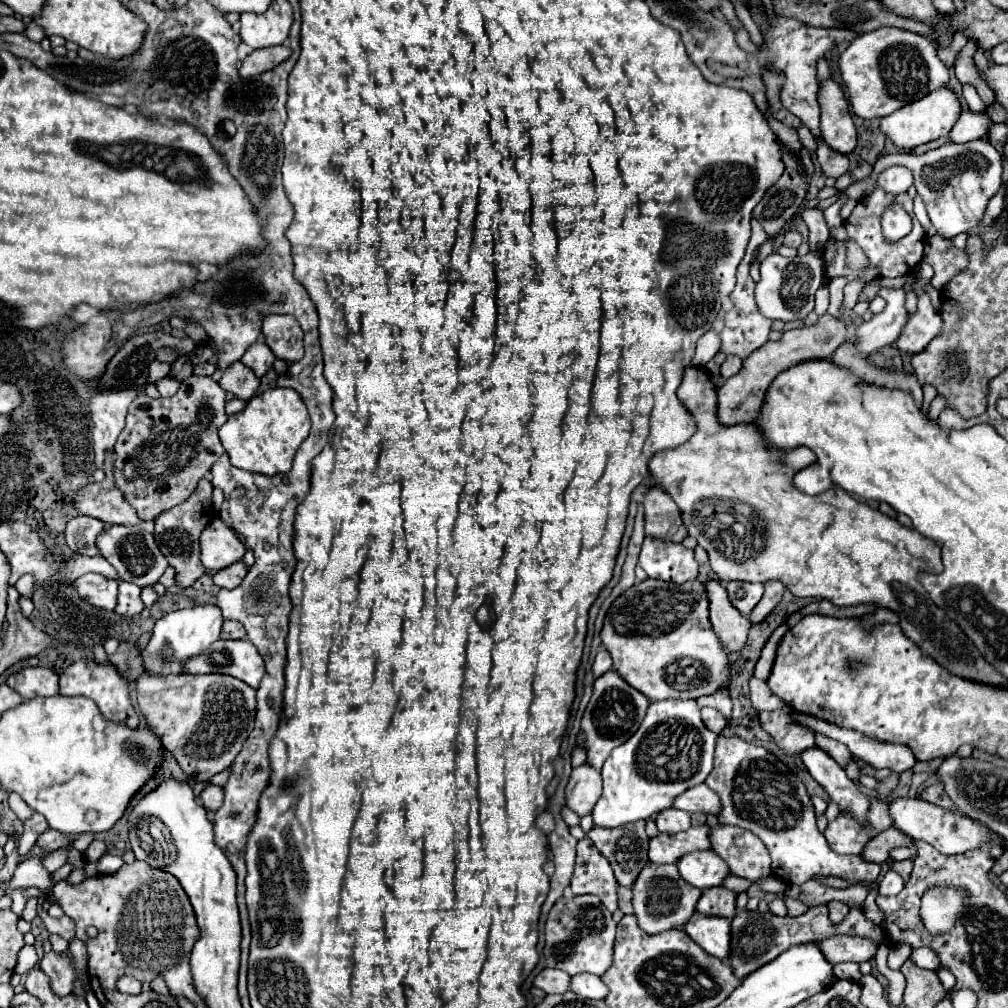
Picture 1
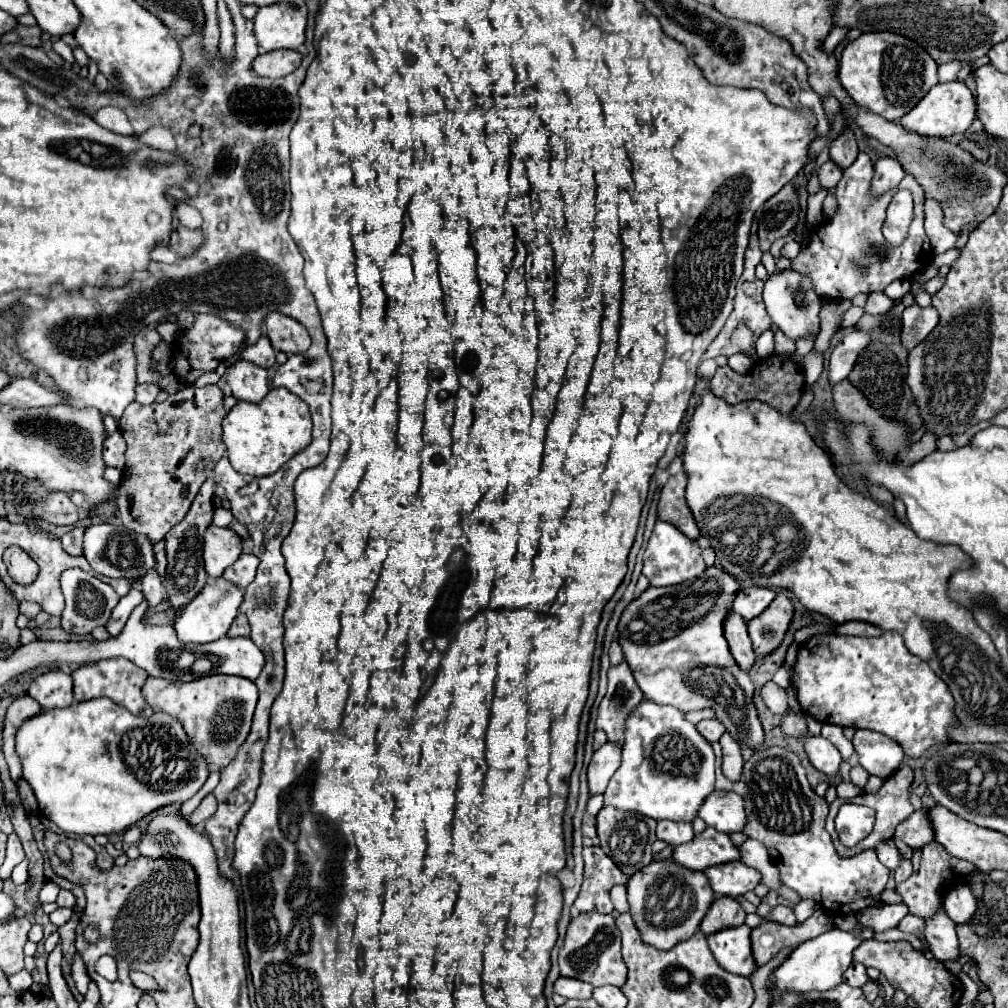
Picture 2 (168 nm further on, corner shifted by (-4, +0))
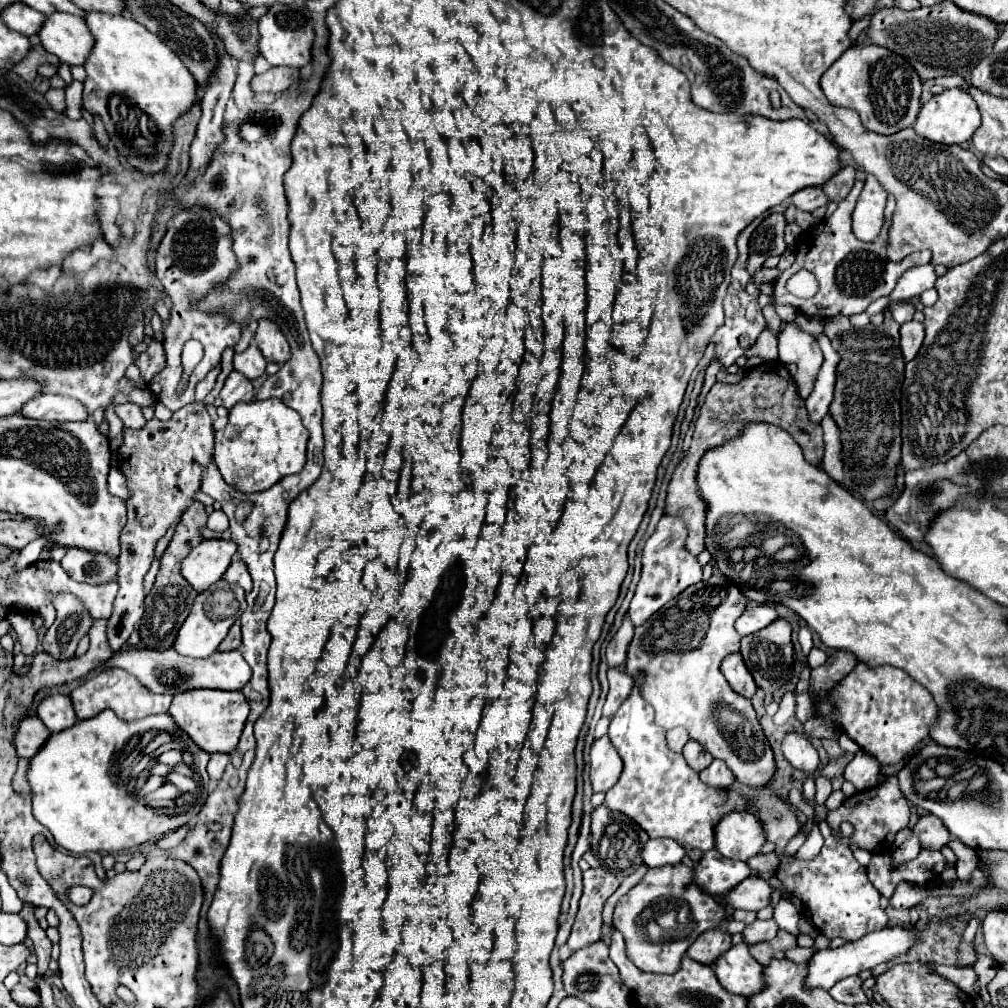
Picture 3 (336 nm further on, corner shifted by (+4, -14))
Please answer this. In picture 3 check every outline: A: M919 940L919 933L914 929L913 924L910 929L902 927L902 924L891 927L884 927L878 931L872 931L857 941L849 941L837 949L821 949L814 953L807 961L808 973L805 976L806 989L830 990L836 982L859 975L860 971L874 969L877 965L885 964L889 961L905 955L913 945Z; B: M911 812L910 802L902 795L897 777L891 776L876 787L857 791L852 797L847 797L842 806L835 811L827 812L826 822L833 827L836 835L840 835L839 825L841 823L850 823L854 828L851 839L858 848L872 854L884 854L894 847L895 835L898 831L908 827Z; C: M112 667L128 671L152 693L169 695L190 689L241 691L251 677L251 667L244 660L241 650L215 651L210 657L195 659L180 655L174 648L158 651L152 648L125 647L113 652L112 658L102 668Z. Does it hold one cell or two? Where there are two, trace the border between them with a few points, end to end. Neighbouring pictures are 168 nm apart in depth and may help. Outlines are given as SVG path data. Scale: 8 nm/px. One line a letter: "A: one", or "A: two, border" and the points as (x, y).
A: one
B: one
C: one

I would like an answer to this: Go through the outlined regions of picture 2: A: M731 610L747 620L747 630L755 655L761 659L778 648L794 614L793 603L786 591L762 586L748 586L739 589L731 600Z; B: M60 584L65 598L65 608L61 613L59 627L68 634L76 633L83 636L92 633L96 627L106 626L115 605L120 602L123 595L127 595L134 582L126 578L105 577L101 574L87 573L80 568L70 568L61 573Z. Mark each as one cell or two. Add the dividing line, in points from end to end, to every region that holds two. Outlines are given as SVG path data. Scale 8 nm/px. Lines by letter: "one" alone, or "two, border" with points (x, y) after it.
A: two, border (778, 589), (771, 603), (757, 616), (747, 620)
B: two, border (97, 576), (106, 582), (120, 598)

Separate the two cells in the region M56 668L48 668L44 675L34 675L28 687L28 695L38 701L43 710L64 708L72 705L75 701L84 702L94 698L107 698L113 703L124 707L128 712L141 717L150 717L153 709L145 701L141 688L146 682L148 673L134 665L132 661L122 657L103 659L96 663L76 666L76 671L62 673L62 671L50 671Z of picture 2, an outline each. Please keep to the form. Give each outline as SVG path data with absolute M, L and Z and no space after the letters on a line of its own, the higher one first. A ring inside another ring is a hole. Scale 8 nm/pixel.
M117 657L76 666L74 669L76 671L72 670L70 674L73 679L73 697L75 701L84 702L94 698L107 698L136 716L147 718L153 714L153 709L148 706L143 693L141 693L141 688L149 677L148 673L134 665L132 661Z
M48 668L44 671L44 675L37 677L34 675L33 681L31 681L28 687L28 695L32 699L38 701L38 704L42 707L43 710L54 709L54 708L64 708L72 705L75 702L73 697L73 679L70 672L62 673L62 671L50 671L56 668Z

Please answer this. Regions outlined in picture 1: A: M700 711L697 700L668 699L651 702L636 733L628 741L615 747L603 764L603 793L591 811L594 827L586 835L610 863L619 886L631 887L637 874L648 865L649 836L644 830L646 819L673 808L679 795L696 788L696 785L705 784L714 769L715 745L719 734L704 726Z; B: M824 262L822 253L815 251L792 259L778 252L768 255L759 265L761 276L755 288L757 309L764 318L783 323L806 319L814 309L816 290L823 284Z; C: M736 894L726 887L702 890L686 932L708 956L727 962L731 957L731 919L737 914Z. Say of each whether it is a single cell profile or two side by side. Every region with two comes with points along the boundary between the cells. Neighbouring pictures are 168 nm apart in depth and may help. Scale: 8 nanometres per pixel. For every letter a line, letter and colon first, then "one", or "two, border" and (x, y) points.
A: two, border (645, 820), (639, 819), (612, 827), (594, 826)
B: one
C: two, border (696, 912), (707, 916), (724, 916), (730, 920)

